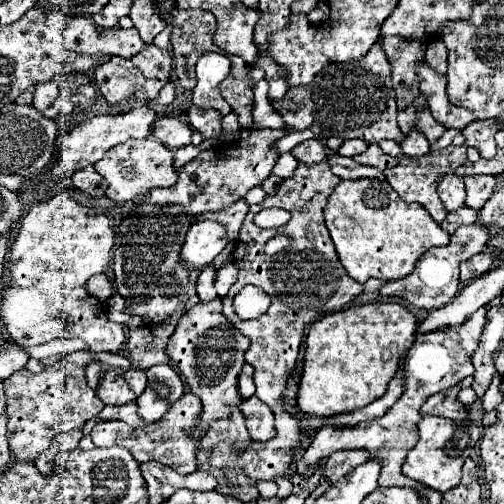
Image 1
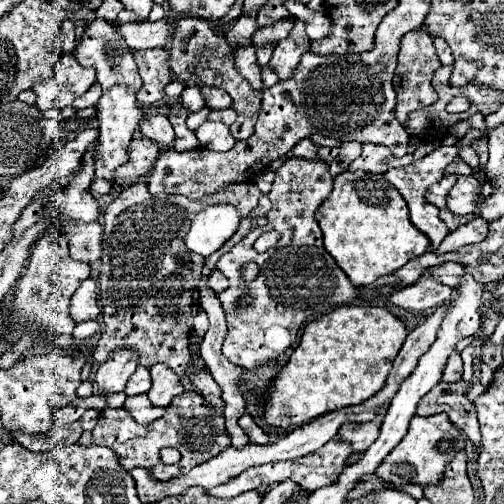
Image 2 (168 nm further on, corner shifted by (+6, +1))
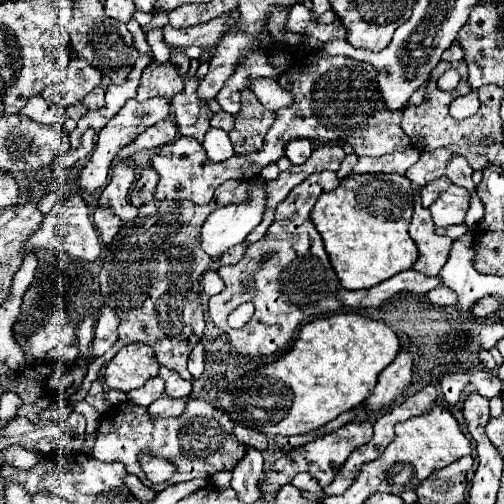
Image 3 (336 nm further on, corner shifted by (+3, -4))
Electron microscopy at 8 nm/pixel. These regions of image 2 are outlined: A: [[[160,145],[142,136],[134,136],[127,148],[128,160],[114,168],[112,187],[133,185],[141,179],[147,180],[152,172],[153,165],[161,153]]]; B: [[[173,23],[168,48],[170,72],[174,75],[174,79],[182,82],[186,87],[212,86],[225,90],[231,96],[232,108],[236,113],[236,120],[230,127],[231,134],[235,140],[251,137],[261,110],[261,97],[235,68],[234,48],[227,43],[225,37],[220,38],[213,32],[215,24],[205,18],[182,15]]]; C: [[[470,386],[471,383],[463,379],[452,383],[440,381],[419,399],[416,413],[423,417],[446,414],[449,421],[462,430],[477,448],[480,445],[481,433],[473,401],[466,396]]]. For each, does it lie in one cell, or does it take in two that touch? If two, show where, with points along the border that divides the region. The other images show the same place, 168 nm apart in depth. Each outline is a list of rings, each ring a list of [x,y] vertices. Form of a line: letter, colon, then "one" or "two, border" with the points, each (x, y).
A: one
B: one
C: one

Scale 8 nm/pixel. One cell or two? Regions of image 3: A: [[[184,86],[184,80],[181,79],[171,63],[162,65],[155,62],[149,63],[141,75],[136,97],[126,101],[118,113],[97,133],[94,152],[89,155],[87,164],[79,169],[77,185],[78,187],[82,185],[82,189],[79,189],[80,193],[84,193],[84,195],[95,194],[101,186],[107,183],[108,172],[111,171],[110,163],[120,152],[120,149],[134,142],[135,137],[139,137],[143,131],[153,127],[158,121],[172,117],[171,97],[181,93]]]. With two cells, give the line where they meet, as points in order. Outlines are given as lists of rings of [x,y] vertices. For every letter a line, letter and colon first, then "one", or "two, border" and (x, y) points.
A: two, border (134, 98), (138, 100), (153, 96), (167, 96), (170, 98)

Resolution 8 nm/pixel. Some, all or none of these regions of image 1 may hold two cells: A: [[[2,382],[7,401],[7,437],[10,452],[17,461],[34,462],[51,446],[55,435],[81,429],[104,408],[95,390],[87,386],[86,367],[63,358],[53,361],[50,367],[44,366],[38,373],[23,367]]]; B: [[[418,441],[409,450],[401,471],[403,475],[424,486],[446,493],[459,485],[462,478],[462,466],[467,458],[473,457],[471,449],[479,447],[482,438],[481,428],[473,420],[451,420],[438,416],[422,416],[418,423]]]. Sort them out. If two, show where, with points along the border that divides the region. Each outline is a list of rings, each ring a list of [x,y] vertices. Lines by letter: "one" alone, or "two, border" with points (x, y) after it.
A: one
B: one

